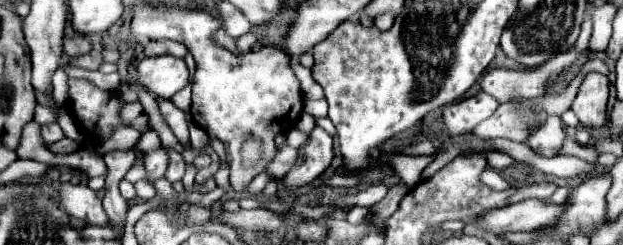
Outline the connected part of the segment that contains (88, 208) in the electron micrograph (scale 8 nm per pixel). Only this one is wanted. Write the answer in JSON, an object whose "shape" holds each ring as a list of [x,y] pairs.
{"shape":[[[62,183],[60,185],[60,203],[64,211],[70,217],[82,219],[86,225],[106,225],[108,215],[104,213],[102,201],[98,199],[96,191],[92,191],[88,185],[72,185],[72,183]]]}

